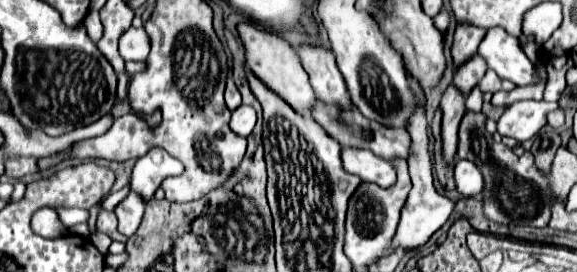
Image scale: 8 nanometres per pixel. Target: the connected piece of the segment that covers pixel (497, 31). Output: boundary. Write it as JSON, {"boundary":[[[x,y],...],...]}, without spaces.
{"boundary":[[[501,27],[489,29],[477,51],[485,57],[489,69],[515,85],[535,85],[541,81],[535,65],[519,47],[519,39]]]}

